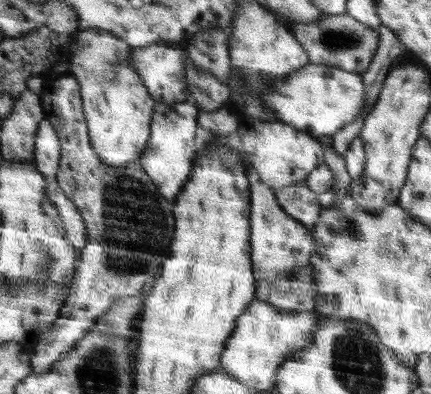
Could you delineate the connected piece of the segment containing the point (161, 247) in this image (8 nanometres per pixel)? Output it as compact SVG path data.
M68 73L51 81L44 95L46 95L45 111L48 120L56 127L64 151L59 184L81 209L85 217L89 241L80 253L72 291L69 293L69 299L64 305L61 317L58 318L54 327L41 335L32 350L34 372L37 374L49 372L56 364L62 362L68 353L76 349L78 343L92 329L97 318L104 314L112 303L116 303L122 297L138 295L145 288L149 288L150 283L160 277L162 266L170 257L172 250L170 243L173 243L172 237L174 237L172 205L168 205L166 198L162 197L161 192L158 191L157 184L149 178L145 168L142 167L141 159L134 160L126 166L114 167L102 162L101 157L95 153L85 115L82 87L75 75Z

